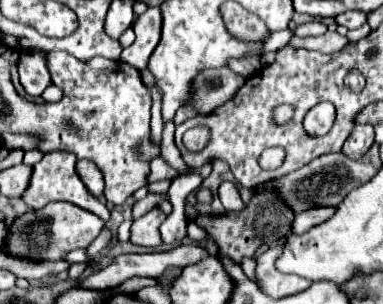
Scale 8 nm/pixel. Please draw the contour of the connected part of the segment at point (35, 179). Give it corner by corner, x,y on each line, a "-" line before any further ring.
55,151
48,154
48,160
40,160
30,176
30,186
26,188
26,192
22,194
22,200
32,208
32,210
40,210
42,206
46,206
48,202
56,202
56,200
64,200
70,204
76,204
96,216
100,216
102,220
108,220
108,210
104,204
100,204
90,192
88,188
82,184
78,172
76,172
77,158
74,154
69,153
67,157
63,152

